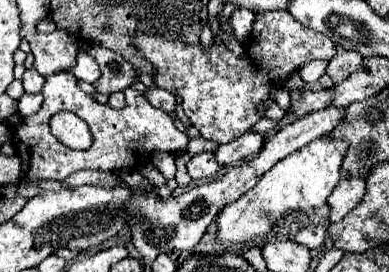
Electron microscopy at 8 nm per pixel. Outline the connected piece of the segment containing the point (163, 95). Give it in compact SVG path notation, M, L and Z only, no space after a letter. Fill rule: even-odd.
M148 88L144 94L146 94L146 100L148 100L152 106L162 108L162 110L166 110L166 112L174 112L174 108L176 108L176 98L174 98L168 90L164 90L164 88Z

